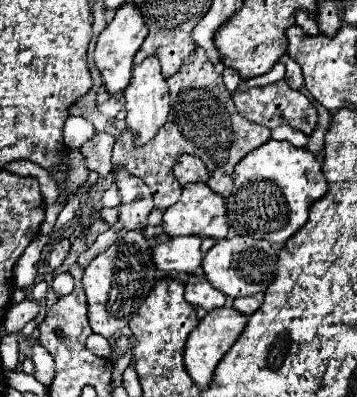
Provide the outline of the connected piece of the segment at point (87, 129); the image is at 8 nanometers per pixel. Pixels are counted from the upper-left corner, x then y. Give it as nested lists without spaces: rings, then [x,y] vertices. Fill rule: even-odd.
[[[69,116],[69,122],[65,122],[63,134],[65,134],[65,146],[73,150],[73,148],[81,148],[87,140],[95,136],[95,126],[85,118]]]

